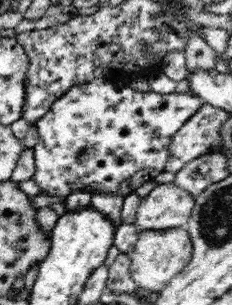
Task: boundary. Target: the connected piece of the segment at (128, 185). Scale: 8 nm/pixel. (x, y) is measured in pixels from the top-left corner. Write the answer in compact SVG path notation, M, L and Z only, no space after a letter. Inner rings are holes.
M102 78L69 87L61 94L38 121L36 127L39 142L35 155L32 180L37 193L66 200L74 193L116 194L128 198L143 184L152 182L165 171L169 145L177 130L193 116L203 102L190 92L170 93L163 96L156 92L138 92L127 83L117 84Z

